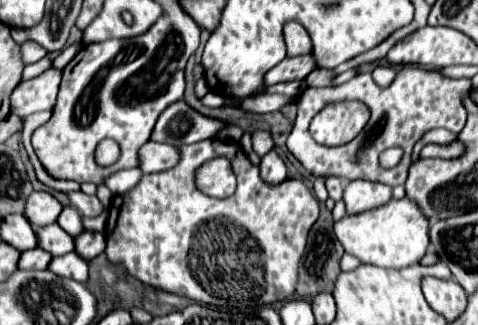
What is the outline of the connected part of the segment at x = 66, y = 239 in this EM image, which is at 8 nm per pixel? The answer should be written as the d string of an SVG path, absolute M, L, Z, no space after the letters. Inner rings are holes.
M49 224L39 228L37 238L39 238L39 246L43 240L43 250L47 250L51 256L63 256L75 250L73 238L65 230L61 230L59 224Z

